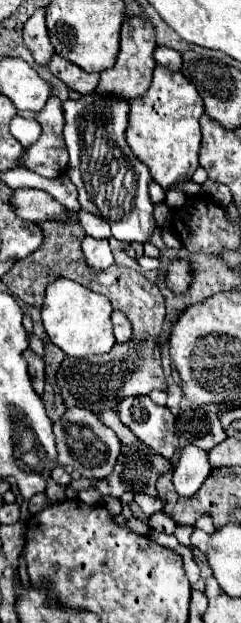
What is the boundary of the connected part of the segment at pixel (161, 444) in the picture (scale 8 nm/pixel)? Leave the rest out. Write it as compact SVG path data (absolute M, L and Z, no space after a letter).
M149 396L125 398L117 406L121 422L155 454L171 460L177 442L175 416L167 406L151 402Z

